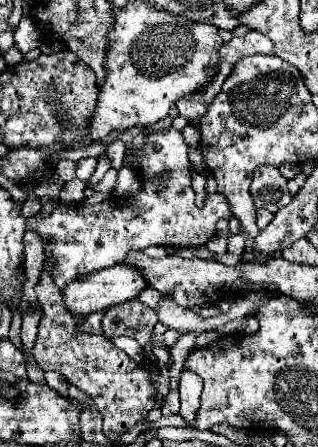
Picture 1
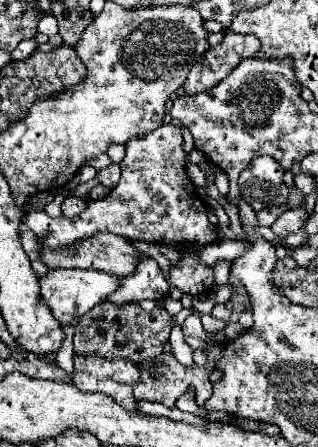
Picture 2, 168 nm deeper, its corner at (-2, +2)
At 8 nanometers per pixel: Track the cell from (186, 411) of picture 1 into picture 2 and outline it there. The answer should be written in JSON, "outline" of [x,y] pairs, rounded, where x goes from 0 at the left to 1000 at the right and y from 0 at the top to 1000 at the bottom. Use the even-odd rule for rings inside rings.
{"outline":[[[547,729],[547,796],[572,819],[585,819],[585,823],[610,819],[604,779],[579,765],[579,747],[572,747],[566,729]]]}

